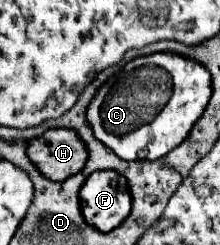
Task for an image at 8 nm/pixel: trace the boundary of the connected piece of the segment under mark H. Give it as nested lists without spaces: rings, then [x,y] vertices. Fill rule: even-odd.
[[[48,129],[28,143],[28,157],[42,175],[64,181],[86,165],[88,149],[74,129]]]

